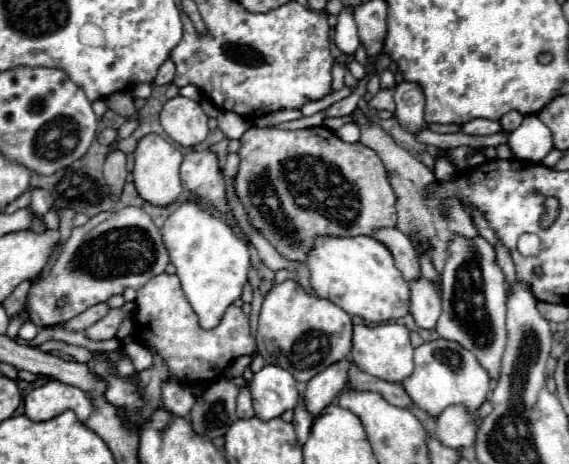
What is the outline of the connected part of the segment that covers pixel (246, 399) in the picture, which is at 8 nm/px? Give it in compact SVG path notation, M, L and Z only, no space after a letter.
M241 387L239 395L237 395L237 417L245 419L245 417L253 417L253 405L251 405L251 391L249 387Z

